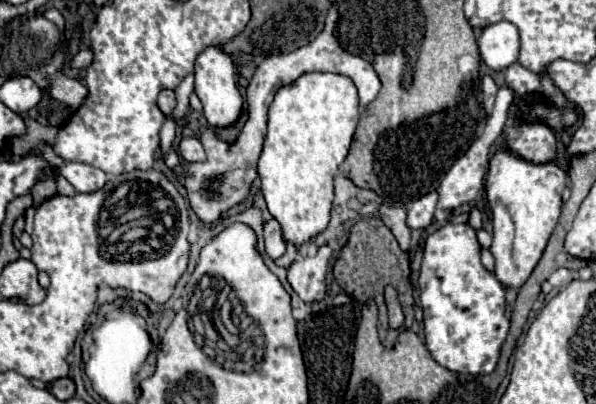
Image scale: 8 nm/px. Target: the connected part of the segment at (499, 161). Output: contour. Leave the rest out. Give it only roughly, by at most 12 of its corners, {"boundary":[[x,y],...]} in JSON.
{"boundary":[[508,150],[486,198],[494,274],[520,288],[560,216],[566,172]]}

